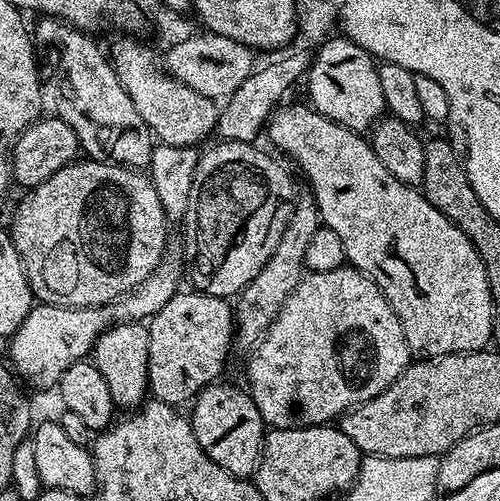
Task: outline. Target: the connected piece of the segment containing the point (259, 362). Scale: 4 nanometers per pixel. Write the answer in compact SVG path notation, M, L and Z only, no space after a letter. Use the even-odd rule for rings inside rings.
M342 265L337 270L319 271L317 273L306 273L296 288L287 296L281 311L275 316L275 320L269 325L260 342L252 347L253 355L249 358L249 386L247 392L255 400L255 408L259 408L261 418L269 428L288 428L291 426L324 426L340 419L346 410L351 410L355 406L361 406L367 400L379 396L396 380L411 361L409 345L403 336L403 328L399 324L399 316L391 308L391 304L383 296L383 292L375 285L367 275L360 270Z

